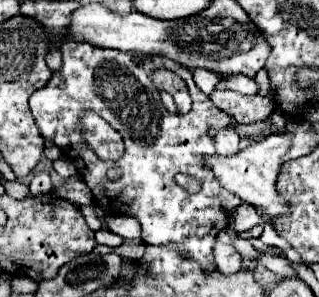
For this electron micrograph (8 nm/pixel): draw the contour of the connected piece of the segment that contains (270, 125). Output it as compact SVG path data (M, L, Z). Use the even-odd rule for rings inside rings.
M68 41L62 45L62 59L64 65L54 71L48 87L36 91L30 97L30 111L44 139L52 139L60 149L68 149L70 145L74 145L70 143L68 133L78 133L82 113L86 109L92 109L96 115L100 115L124 137L126 151L120 161L98 161L94 151L84 151L84 155L80 155L86 167L84 181L94 191L96 205L106 215L124 213L136 217L142 227L144 243L160 247L188 247L190 257L198 261L204 271L216 271L214 241L218 233L228 227L230 213L242 201L238 195L226 191L214 177L212 169L204 163L204 155L216 155L216 147L212 137L208 135L208 129L230 127L236 129L240 137L256 143L272 133L282 131L288 123L288 117L282 111L274 109L264 121L234 125L230 117L222 111L216 111L208 95L204 95L196 87L192 71L164 57L152 57L148 63L138 65L132 53ZM158 67L166 67L172 73L178 73L180 79L184 79L184 83L188 85L192 97L192 111L188 115L170 115L162 105L160 91L150 79ZM112 167L124 169L124 177L120 181L110 181L106 177L106 171ZM176 173L196 177L200 181L200 191L188 193L186 189L182 189L174 181Z

